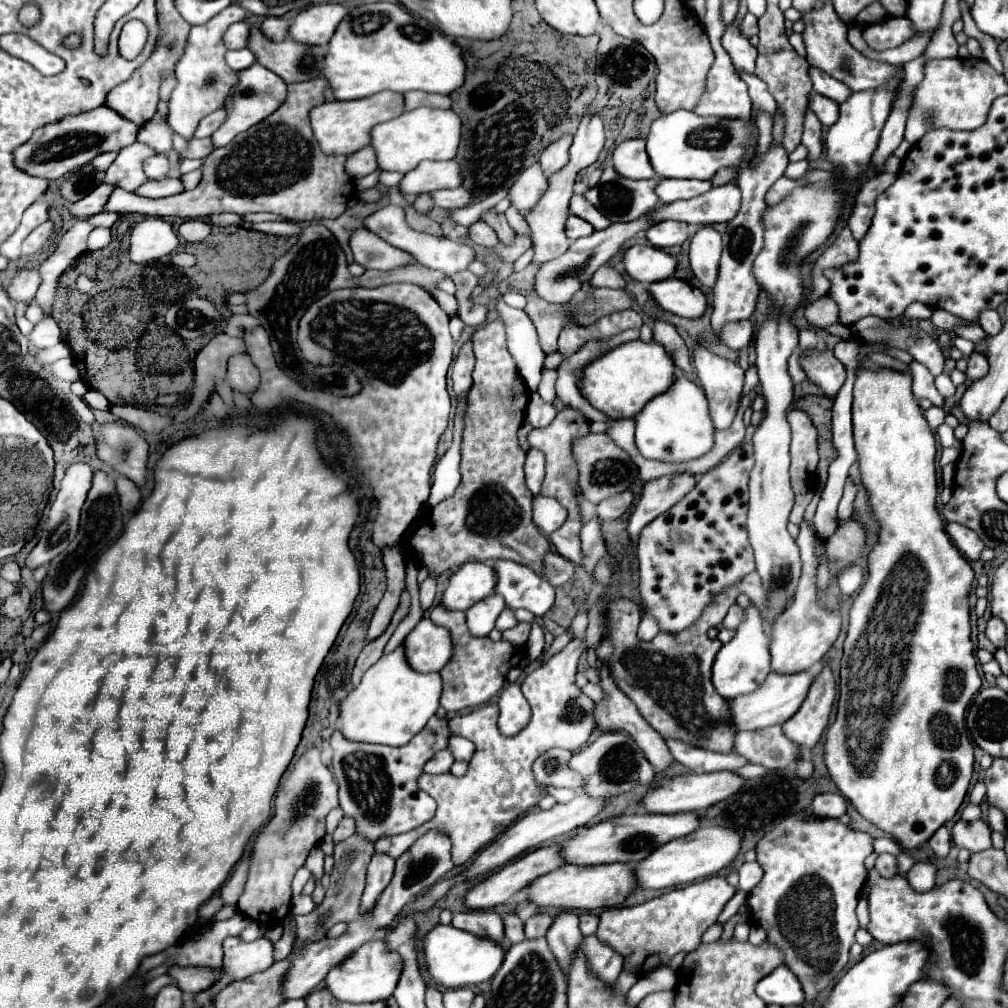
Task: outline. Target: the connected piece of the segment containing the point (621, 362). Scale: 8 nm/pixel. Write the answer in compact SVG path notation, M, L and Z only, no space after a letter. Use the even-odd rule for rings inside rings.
M637 339L623 343L607 351L605 355L597 357L595 361L591 361L583 369L579 391L595 409L605 413L607 417L627 419L639 413L649 399L667 391L673 383L673 373L675 373L675 365L659 343L655 341L641 343Z

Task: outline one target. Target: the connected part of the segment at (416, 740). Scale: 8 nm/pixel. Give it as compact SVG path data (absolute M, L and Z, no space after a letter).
M433 715L403 747L351 743L339 731L333 733L331 747L335 779L339 783L339 801L345 815L355 819L357 835L375 843L379 837L411 831L435 815L435 799L417 787L417 779L421 777L425 763L439 749L445 749L451 737L449 719L437 715Z

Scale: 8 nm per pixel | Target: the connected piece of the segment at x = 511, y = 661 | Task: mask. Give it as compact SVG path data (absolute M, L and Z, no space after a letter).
M437 605L431 609L431 621L449 629L453 639L453 659L439 671L443 679L441 707L445 707L445 711L463 711L489 703L489 699L493 699L507 683L509 669L517 667L525 657L523 647L517 647L505 639L493 643L489 637L473 637L467 631L463 613L459 611L445 611L441 605Z

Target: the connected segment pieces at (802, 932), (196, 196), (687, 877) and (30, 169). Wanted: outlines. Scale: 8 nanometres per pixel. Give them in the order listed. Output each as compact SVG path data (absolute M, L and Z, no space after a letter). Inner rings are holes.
M797 811L797 815L789 815L789 819L783 819L773 831L765 833L755 849L757 863L765 869L765 875L747 899L751 919L767 929L767 939L785 953L785 965L801 981L807 1001L813 1001L819 991L831 985L831 979L835 979L849 961L849 947L855 943L855 931L859 929L855 907L867 875L863 861L873 853L873 837L869 833L853 831L837 819Z
M323 77L305 83L291 83L287 87L285 103L273 115L253 125L253 129L237 135L233 143L213 149L207 155L201 167L203 177L195 189L163 199L147 199L115 187L109 203L105 203L105 211L119 215L141 213L149 217L175 215L183 219L205 217L221 211L239 215L251 211L269 211L283 215L289 221L339 217L345 211L349 197L355 193L353 179L343 167L347 157L323 155L309 125L309 109L325 101L325 87L327 81Z
M699 827L693 835L673 839L633 865L635 883L641 889L669 889L705 879L727 867L741 849L741 835L725 827Z
M97 107L89 113L67 115L61 121L39 127L27 143L17 147L13 151L15 167L25 171L27 175L53 181L53 179L63 177L65 173L77 171L81 165L89 163L99 153L119 151L131 145L137 139L137 131L139 127L135 123L119 117L109 107Z

